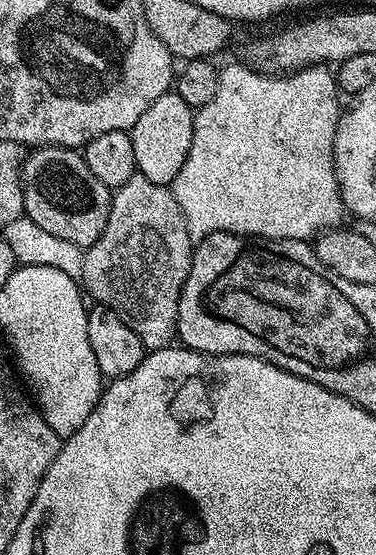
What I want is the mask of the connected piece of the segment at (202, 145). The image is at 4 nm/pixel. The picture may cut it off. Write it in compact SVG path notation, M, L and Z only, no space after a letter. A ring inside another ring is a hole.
M236 61L219 72L219 88L213 101L209 105L198 108L195 111L195 128L193 129L193 145L189 149L189 157L185 157L185 165L181 165L181 173L177 173L173 190L177 205L181 205L181 213L187 222L189 233L201 240L214 231L228 231L234 235L258 237L263 241L276 241L275 239L308 239L314 240L324 231L334 231L345 216L343 198L339 192L339 182L335 176L335 130L339 127L340 92L337 90L337 79L332 68L327 65L303 67L300 71L292 71L290 74L265 75L261 71L255 71L251 67Z

